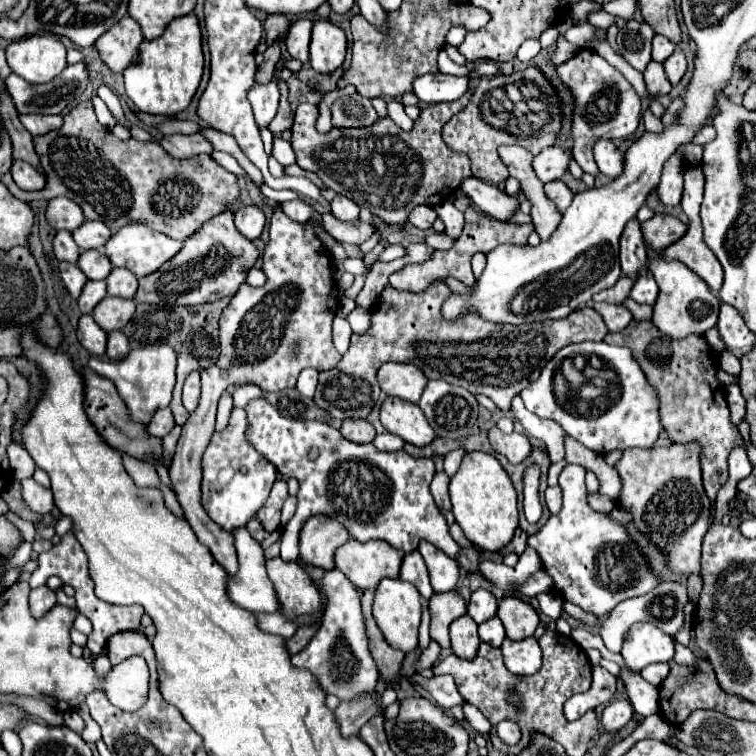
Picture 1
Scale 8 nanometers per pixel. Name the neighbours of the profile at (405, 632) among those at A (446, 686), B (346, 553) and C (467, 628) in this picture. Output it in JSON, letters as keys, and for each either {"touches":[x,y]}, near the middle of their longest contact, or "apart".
{"A":"apart","B":{"touches":[385,578]},"C":"apart"}

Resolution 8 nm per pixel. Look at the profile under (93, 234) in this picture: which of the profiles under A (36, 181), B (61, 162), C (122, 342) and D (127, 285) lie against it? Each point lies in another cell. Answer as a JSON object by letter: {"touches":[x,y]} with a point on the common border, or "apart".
{"A":"apart","B":{"touches":[102,222]},"C":"apart","D":"apart"}

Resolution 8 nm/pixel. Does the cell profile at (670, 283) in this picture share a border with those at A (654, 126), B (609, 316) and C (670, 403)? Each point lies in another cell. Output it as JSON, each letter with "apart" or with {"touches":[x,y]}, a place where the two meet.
{"A":"apart","B":"apart","C":{"touches":[672,337]}}

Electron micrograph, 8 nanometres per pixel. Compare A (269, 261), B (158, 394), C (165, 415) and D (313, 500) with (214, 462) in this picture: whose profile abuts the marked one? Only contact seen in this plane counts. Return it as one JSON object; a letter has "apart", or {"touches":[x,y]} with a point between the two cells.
{"A":{"touches":[201,490]},"B":"apart","C":"apart","D":{"touches":[254,446]}}

